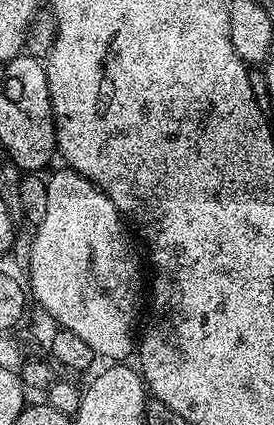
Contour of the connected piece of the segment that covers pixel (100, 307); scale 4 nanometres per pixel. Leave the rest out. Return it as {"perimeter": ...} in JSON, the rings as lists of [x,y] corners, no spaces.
{"perimeter":[[[65,166],[59,167],[59,172],[54,172],[48,176],[46,185],[48,186],[48,211],[44,213],[44,222],[40,222],[34,229],[34,241],[30,244],[30,284],[28,282],[28,292],[31,297],[38,299],[38,304],[55,320],[58,328],[72,330],[72,334],[92,346],[95,357],[106,359],[106,362],[122,362],[127,359],[126,355],[133,353],[136,348],[136,328],[134,323],[138,320],[138,299],[144,296],[144,284],[142,288],[142,268],[138,265],[138,256],[134,253],[134,248],[130,245],[130,240],[126,237],[126,232],[122,229],[124,217],[119,212],[117,206],[105,196],[88,178],[84,178],[80,173],[72,171]]]}

